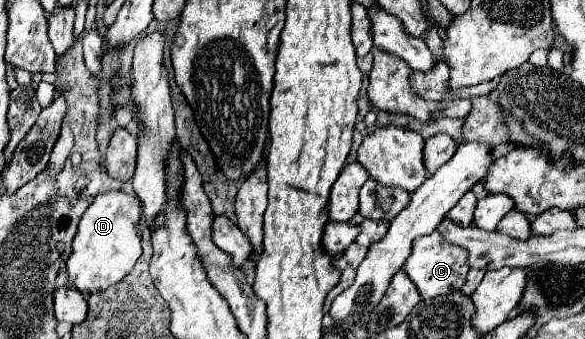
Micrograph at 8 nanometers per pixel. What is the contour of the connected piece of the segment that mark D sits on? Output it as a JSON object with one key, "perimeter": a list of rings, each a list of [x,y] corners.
{"perimeter":[[[117,192],[99,194],[93,204],[85,210],[79,230],[73,240],[73,252],[67,260],[69,282],[83,294],[103,292],[109,286],[117,284],[125,278],[141,256],[141,236],[139,236],[139,220],[141,220],[141,202],[139,198]]]}

